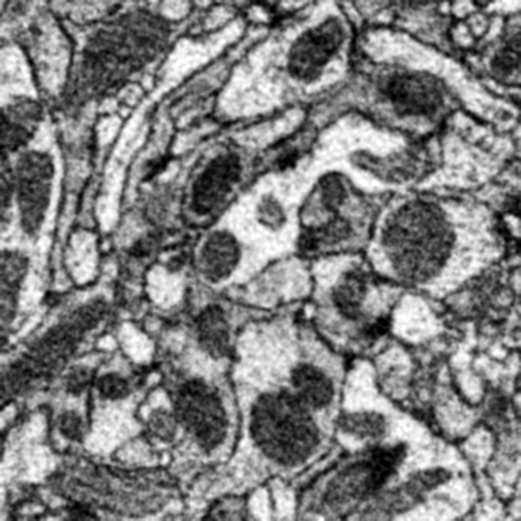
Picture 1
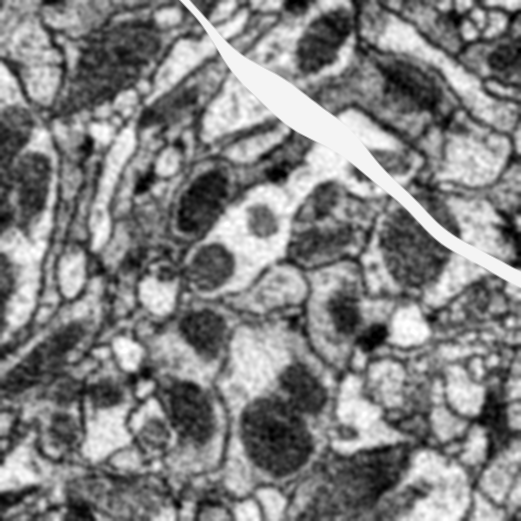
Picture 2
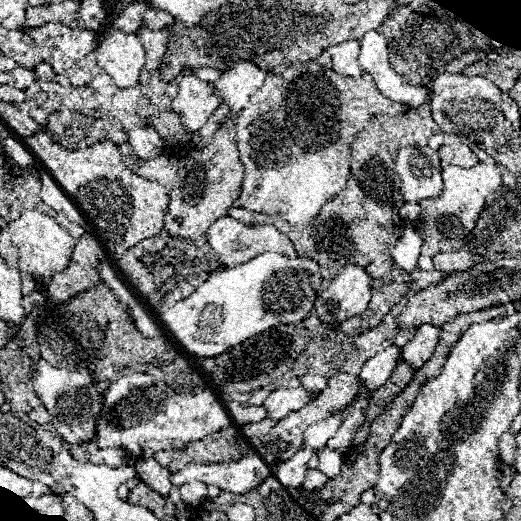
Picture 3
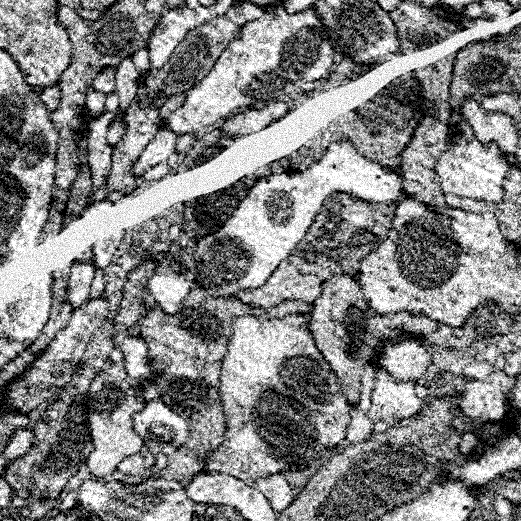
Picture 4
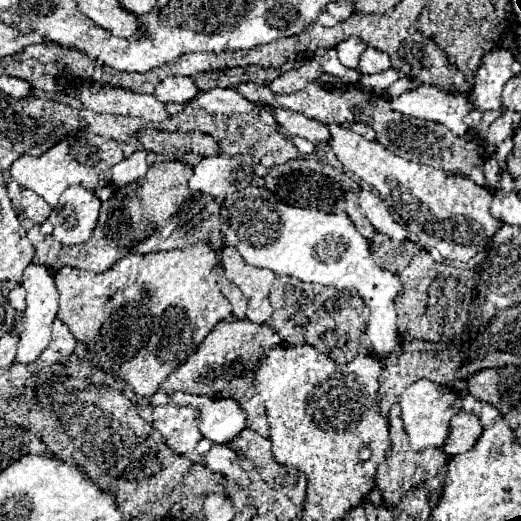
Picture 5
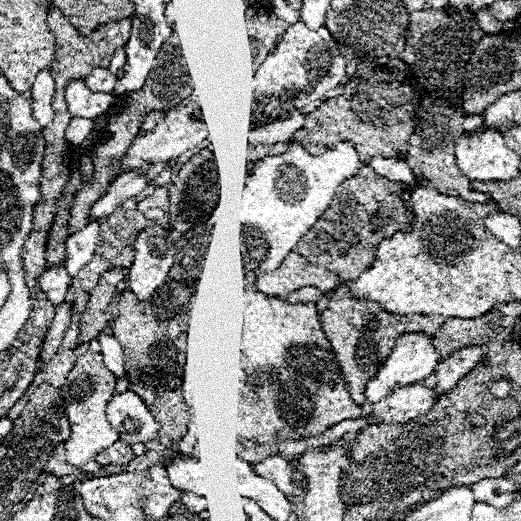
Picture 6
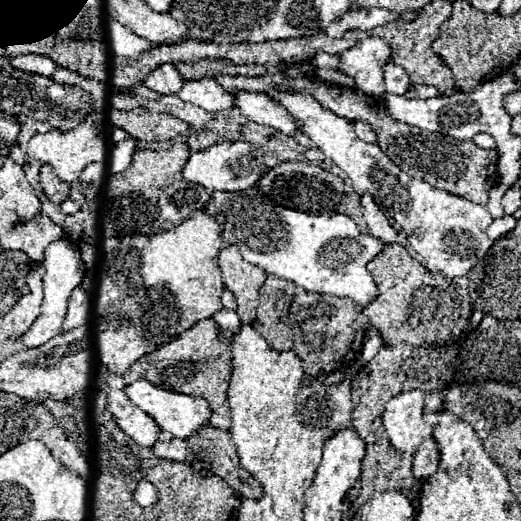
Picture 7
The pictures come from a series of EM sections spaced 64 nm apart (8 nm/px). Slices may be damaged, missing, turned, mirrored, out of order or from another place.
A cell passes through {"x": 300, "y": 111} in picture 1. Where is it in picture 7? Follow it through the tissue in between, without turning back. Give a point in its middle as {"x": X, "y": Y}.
{"x": 377, "y": 225}

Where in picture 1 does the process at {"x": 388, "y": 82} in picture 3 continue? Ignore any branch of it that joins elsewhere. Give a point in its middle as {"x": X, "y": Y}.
{"x": 259, "y": 505}

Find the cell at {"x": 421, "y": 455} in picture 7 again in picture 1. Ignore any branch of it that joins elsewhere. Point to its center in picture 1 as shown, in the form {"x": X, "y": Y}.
{"x": 398, "y": 49}

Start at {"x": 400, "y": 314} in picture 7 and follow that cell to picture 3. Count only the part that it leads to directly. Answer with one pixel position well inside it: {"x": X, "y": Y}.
{"x": 100, "y": 325}

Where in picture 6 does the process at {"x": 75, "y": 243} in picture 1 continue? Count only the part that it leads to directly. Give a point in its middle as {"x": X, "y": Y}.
{"x": 56, "y": 282}

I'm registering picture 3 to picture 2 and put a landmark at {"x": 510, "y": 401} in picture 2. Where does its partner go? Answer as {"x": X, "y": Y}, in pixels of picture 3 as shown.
{"x": 85, "y": 33}

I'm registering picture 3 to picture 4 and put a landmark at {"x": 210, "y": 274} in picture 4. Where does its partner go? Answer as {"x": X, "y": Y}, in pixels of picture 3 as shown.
{"x": 305, "y": 286}

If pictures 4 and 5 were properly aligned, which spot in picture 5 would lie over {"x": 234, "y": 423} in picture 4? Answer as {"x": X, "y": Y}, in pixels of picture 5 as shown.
{"x": 104, "y": 288}

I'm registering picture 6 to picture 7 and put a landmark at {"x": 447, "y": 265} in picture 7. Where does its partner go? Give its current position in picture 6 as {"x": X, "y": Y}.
{"x": 332, "y": 77}

